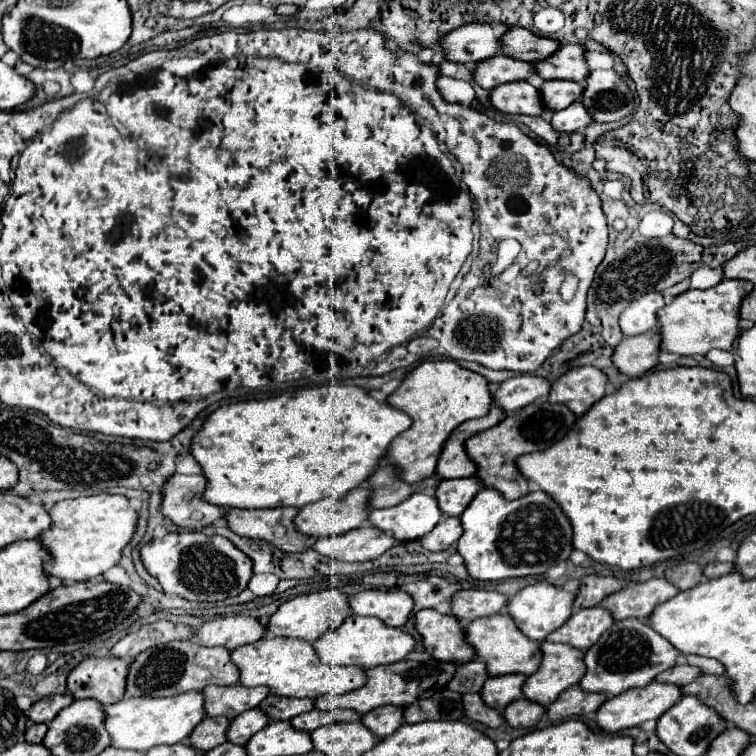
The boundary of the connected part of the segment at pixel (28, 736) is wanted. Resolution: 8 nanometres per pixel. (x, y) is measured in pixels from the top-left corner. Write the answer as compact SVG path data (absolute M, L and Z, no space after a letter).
M33 723L29 729L27 729L27 733L25 733L25 741L29 741L29 743L41 743L41 739L45 737L45 733L47 733L47 725L43 723Z

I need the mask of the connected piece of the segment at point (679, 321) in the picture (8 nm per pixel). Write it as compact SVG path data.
M723 279L711 289L689 289L677 295L669 305L665 305L659 315L659 333L661 333L661 351L677 355L705 355L709 349L731 351L737 339L739 323L739 305L741 299L751 293L753 285L739 279Z

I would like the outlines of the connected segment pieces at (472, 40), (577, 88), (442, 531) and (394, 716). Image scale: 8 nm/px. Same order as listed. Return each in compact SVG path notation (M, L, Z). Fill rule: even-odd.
M469 23L445 35L441 39L441 47L449 61L475 65L501 53L499 39L503 39L507 31L509 27L503 23Z
M545 81L541 85L541 95L543 95L543 103L547 103L549 111L559 111L569 107L571 103L575 103L577 99L581 99L583 95L583 87L581 83L575 81Z
M451 517L445 523L439 523L427 537L421 539L421 543L427 547L427 551L445 551L461 537L461 533L461 521L457 517Z
M377 707L375 711L369 711L363 715L363 725L369 727L379 739L391 735L401 723L403 723L403 707Z

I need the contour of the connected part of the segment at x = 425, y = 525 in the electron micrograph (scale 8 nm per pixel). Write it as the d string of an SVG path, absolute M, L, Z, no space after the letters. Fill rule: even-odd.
M417 491L391 509L369 511L367 521L385 533L391 533L397 543L405 543L427 535L439 523L439 517L441 511L437 501Z

